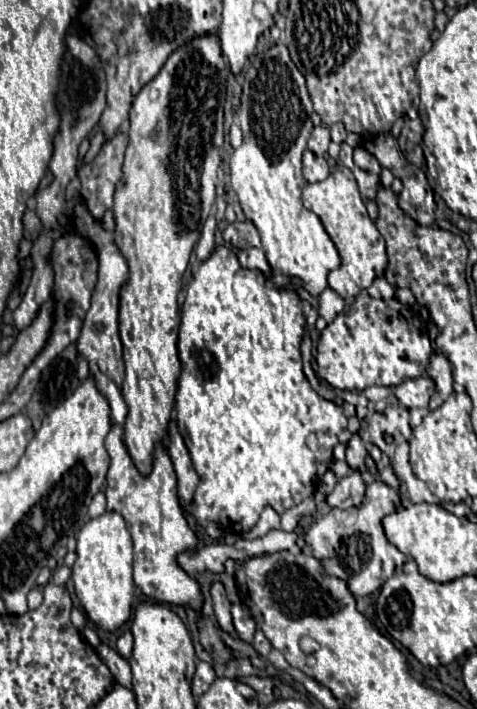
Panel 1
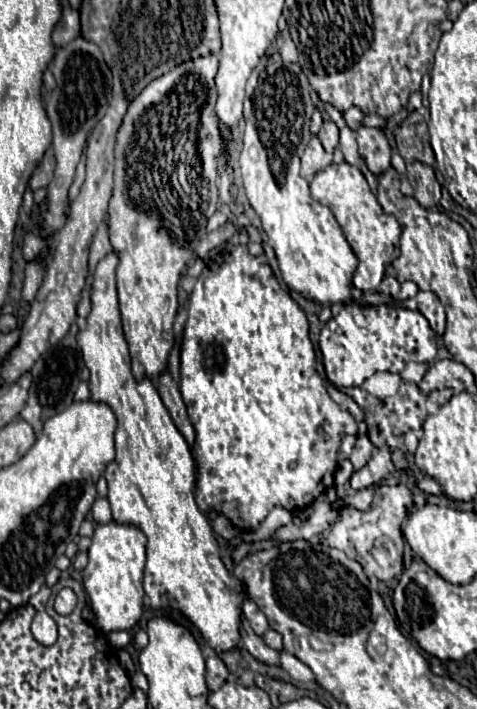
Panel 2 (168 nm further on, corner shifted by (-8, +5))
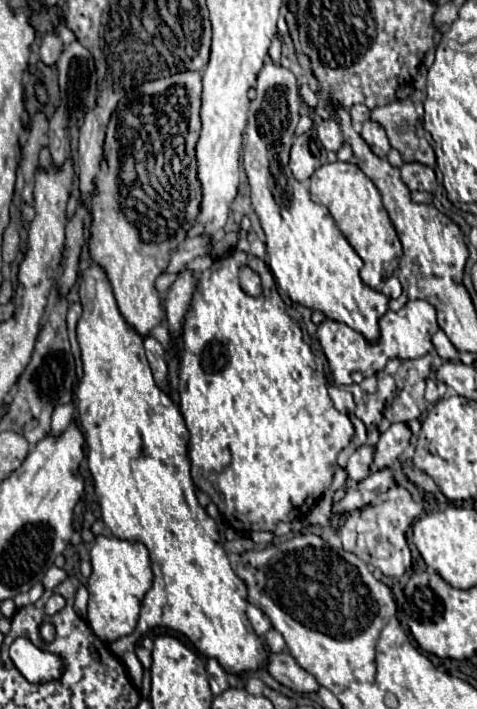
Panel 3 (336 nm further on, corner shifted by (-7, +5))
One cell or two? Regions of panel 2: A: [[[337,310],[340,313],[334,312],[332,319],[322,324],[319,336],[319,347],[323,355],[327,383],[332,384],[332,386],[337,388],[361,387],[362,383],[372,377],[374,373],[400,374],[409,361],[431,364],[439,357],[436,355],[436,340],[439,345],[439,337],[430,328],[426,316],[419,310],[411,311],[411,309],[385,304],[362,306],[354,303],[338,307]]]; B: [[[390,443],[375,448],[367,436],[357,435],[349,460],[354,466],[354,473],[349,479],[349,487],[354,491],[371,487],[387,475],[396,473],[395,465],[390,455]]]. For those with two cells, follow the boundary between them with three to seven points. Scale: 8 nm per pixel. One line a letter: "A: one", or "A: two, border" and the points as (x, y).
A: one
B: two, border (374, 447), (367, 461), (354, 472)

